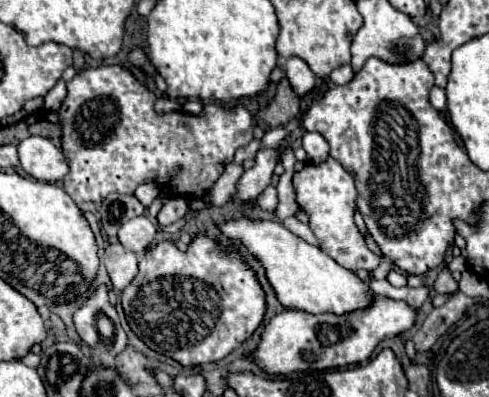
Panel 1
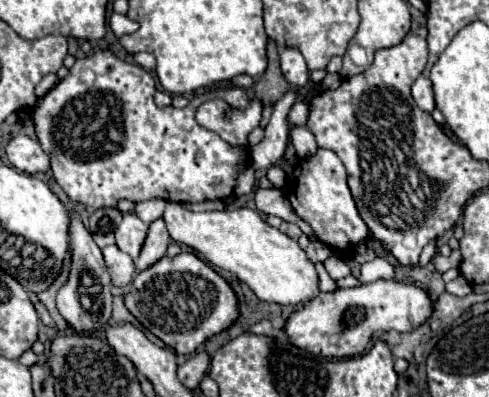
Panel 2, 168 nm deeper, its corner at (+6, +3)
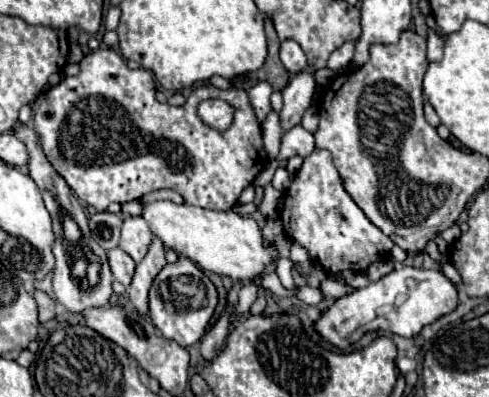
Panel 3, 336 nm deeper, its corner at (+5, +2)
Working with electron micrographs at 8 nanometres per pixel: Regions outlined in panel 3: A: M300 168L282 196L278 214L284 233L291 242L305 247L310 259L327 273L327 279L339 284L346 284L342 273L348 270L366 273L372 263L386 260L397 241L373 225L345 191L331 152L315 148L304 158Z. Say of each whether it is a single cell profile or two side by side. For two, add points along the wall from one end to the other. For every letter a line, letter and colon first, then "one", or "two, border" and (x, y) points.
A: one

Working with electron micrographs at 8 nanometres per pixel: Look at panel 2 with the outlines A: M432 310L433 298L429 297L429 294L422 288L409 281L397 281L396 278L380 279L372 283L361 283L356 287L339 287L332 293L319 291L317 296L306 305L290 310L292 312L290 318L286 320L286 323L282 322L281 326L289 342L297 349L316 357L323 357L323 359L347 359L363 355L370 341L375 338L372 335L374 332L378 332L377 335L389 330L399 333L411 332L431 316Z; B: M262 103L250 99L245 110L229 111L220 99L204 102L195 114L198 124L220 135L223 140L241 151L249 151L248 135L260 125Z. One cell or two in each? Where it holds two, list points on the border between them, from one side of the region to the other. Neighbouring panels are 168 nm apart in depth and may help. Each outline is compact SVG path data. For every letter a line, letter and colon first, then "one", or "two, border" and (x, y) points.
A: one
B: one

